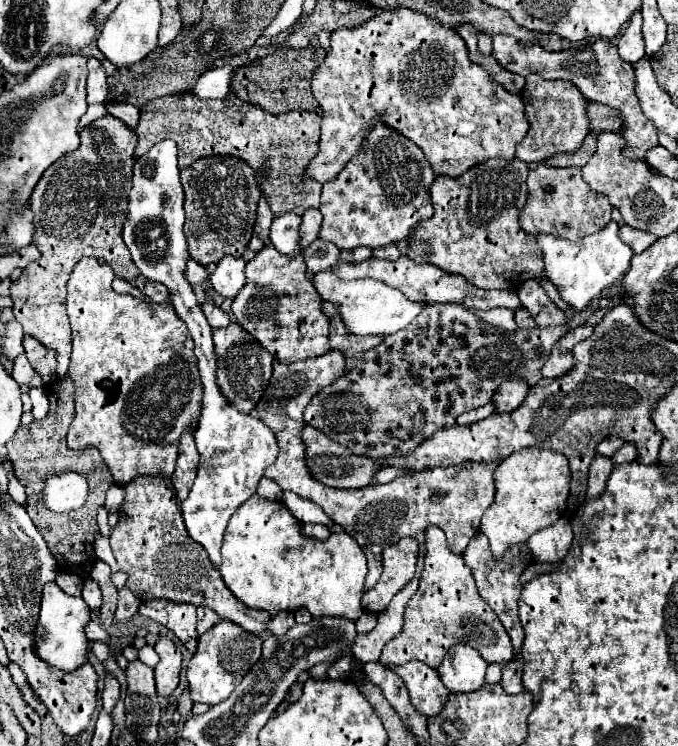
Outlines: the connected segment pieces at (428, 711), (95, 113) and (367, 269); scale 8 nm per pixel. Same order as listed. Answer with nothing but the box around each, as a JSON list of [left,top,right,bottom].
[[391,662,449,716],[79,105,107,128],[337,256,523,312]]

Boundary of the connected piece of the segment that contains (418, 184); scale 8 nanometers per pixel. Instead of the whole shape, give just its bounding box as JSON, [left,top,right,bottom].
[319,124,435,250]

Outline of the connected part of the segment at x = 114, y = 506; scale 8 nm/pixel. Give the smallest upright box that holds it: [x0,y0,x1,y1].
[105,484,123,512]

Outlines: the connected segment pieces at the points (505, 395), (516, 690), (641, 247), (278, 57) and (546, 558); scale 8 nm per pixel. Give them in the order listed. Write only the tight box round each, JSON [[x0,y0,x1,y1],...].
[[491,378,529,414],[499,660,523,694],[621,226,657,254],[231,46,325,114],[527,516,573,564]]

